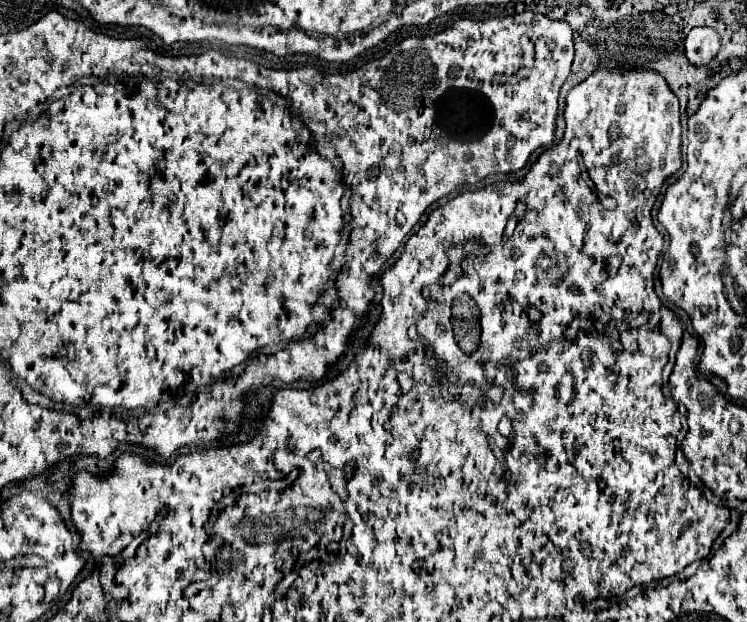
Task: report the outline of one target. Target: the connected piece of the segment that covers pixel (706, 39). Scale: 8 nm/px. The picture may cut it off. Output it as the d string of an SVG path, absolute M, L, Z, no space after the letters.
M694 27L684 41L684 49L690 63L708 65L720 49L720 37L712 27Z

